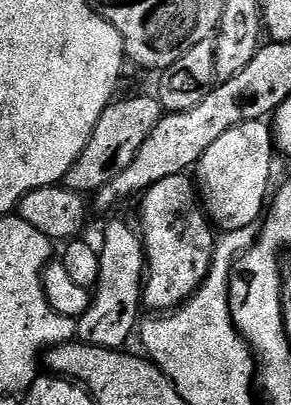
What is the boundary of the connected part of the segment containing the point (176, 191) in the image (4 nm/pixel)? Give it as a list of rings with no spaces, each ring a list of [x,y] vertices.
[[[188,173],[167,176],[146,190],[141,202],[139,229],[145,242],[147,273],[143,302],[153,312],[172,312],[183,305],[209,275],[213,264],[215,230],[199,197],[198,187]]]

